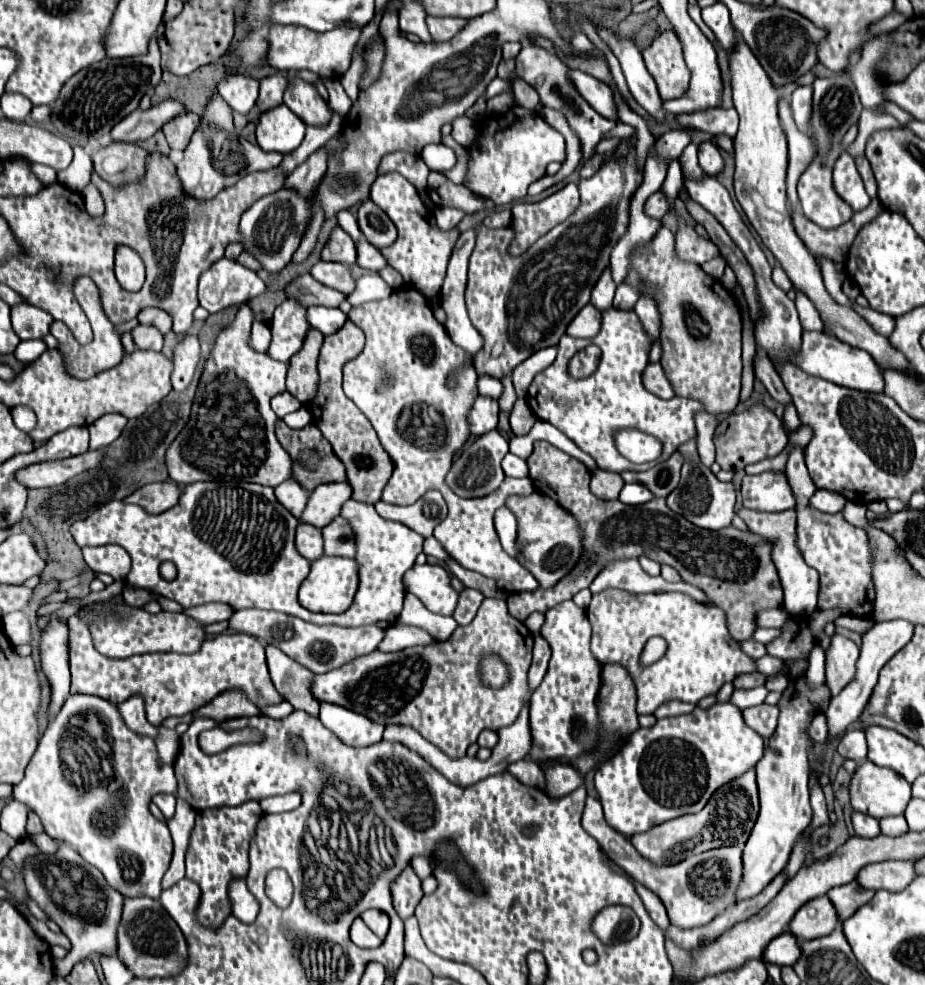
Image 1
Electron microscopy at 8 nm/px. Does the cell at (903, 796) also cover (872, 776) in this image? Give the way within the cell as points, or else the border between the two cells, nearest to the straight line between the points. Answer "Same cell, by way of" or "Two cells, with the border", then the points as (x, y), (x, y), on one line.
Same cell, by way of (888, 782)

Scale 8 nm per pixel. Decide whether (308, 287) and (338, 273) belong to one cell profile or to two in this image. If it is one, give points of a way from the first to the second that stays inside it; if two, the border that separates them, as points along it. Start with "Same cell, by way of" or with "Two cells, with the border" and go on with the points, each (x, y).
Two cells, with the border (309, 273), (314, 277), (314, 280), (317, 280), (320, 284), (325, 284), (328, 288), (334, 288), (335, 291), (342, 292), (342, 294), (345, 295)

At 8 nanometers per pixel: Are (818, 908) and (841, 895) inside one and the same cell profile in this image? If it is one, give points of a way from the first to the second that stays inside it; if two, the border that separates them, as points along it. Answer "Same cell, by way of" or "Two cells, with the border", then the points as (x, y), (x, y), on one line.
Two cells, with the border (826, 895), (830, 899), (830, 902), (834, 905), (836, 914), (838, 915), (839, 925)

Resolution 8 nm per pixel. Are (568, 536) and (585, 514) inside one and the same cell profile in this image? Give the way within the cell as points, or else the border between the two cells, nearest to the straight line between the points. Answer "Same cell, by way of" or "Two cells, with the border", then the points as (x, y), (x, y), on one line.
Two cells, with the border (549, 497), (555, 499), (568, 514), (571, 514), (576, 519), (579, 531), (581, 531), (582, 553), (576, 565), (564, 576)

